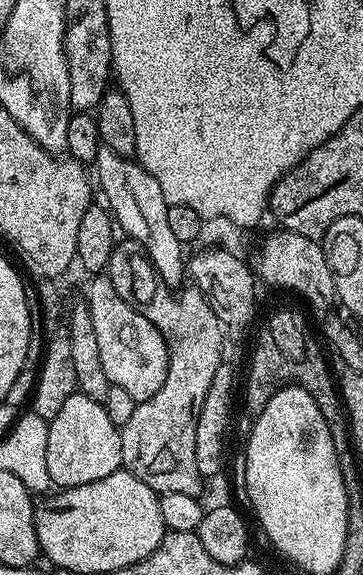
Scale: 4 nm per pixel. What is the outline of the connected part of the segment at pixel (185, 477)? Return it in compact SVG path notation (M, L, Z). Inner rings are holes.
M124 243L117 244L110 255L106 275L114 283L114 291L118 291L121 299L130 303L130 307L134 307L142 315L146 315L146 319L150 319L150 323L158 327L158 331L168 342L168 370L166 383L162 383L162 387L158 387L158 392L150 395L150 399L139 402L134 415L130 415L130 420L120 426L123 468L142 479L142 483L156 490L157 494L179 491L181 495L200 497L206 481L201 477L198 463L194 459L194 427L198 411L202 407L202 399L206 399L206 387L210 387L214 380L214 371L218 371L222 364L220 352L226 345L223 327L200 289L189 287L190 289L181 288L177 291L160 278L158 271L148 262L143 252L132 249L127 249Z

